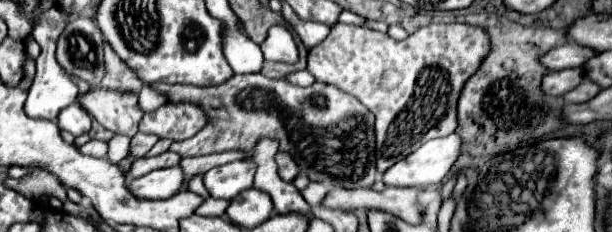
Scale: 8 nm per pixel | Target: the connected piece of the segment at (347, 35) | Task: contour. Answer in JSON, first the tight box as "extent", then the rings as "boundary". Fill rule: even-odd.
{"extent":[307,24,491,174],"boundary":[[[335,24],[329,36],[308,52],[307,70],[317,82],[335,84],[353,94],[375,114],[377,172],[383,174],[417,150],[419,144],[457,130],[457,100],[463,82],[479,70],[487,52],[491,52],[489,34],[473,24],[429,24],[405,40],[393,40],[389,34],[371,28]],[[419,94],[423,102],[417,100]],[[409,100],[413,104],[407,108]]]}

